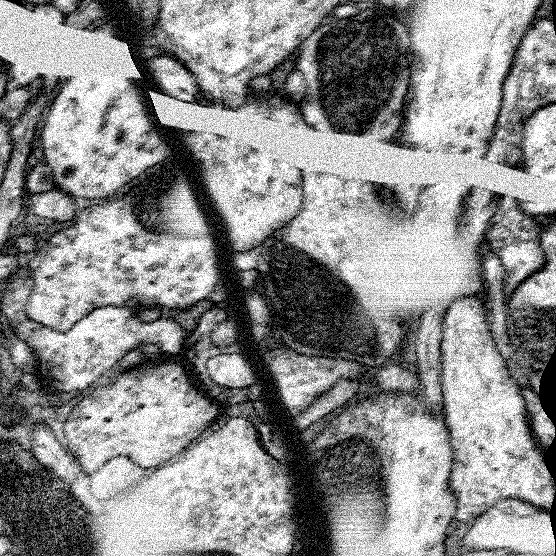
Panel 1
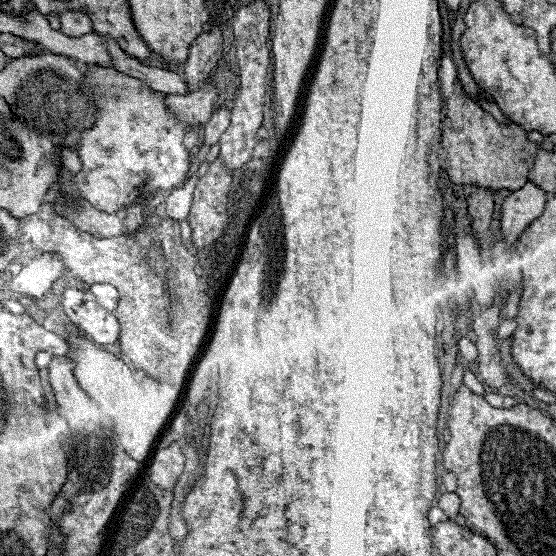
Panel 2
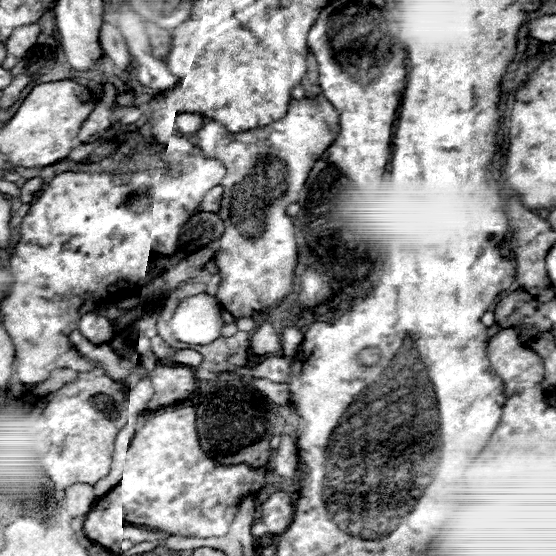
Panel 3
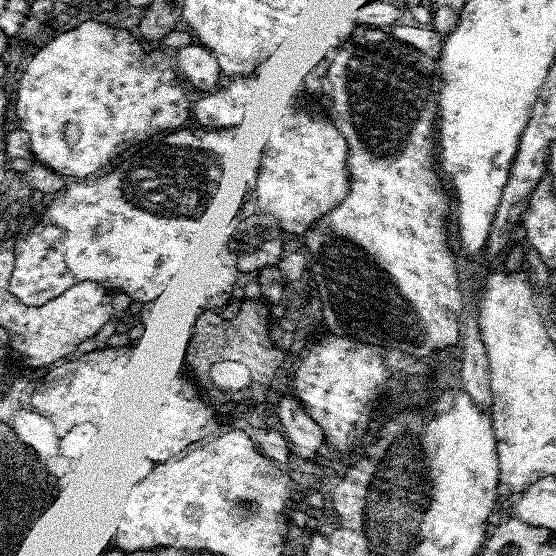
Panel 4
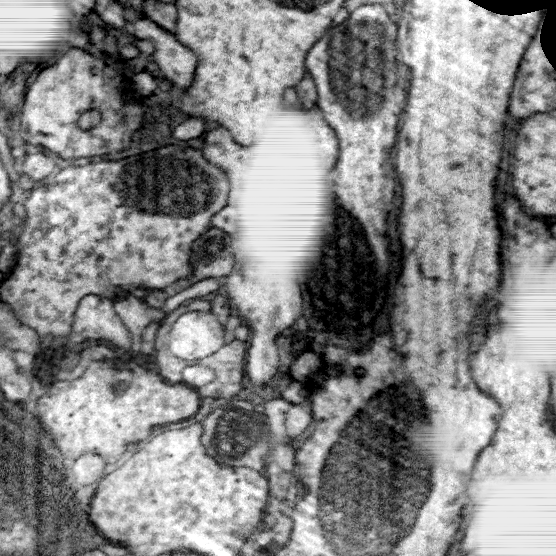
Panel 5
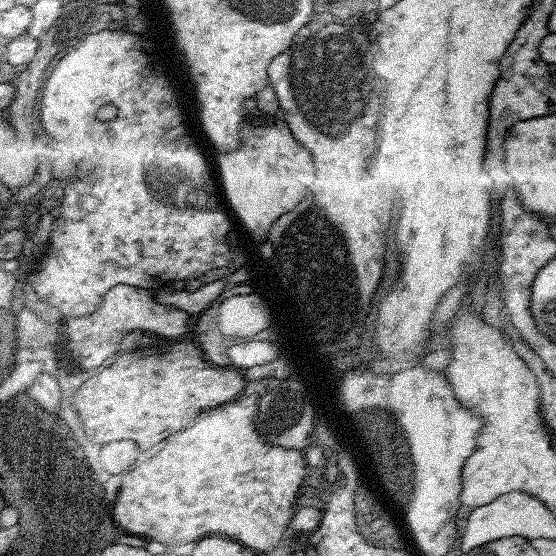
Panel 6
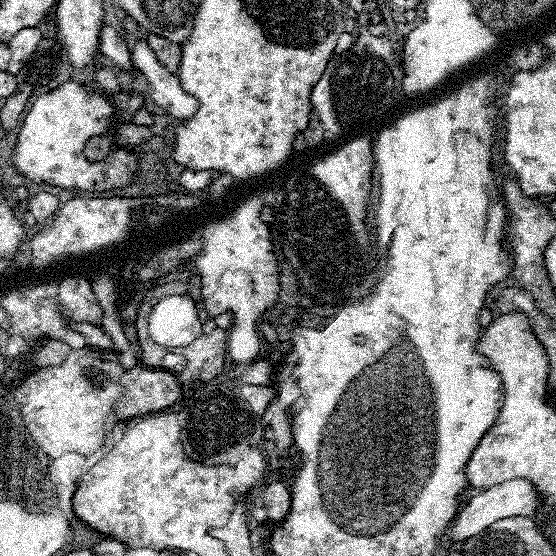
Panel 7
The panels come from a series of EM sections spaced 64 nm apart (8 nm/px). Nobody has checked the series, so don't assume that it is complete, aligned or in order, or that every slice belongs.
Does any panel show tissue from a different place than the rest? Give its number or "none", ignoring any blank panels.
2

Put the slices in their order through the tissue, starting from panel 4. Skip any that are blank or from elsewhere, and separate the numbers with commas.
4, 1, 6, 5, 7, 3

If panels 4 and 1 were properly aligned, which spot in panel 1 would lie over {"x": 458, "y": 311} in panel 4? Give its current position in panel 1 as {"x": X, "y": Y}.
{"x": 417, "y": 325}

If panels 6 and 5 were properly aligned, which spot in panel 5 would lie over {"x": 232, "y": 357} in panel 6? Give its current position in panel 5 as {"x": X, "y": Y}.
{"x": 184, "y": 376}

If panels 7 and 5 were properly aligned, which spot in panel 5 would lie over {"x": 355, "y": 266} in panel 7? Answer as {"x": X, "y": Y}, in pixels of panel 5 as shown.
{"x": 371, "y": 274}

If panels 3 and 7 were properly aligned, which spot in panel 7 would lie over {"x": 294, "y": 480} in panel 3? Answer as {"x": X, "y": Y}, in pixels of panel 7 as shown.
{"x": 290, "y": 468}

